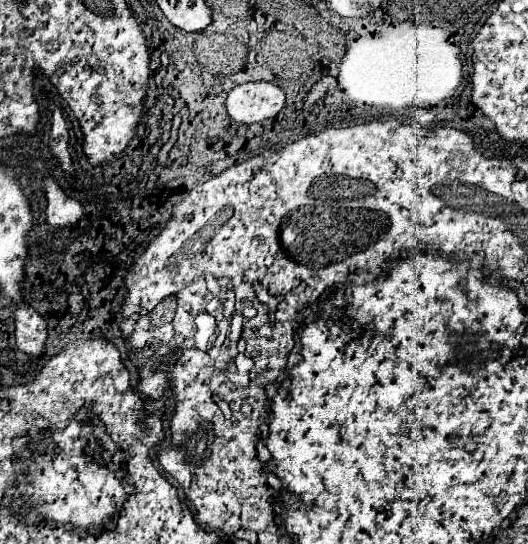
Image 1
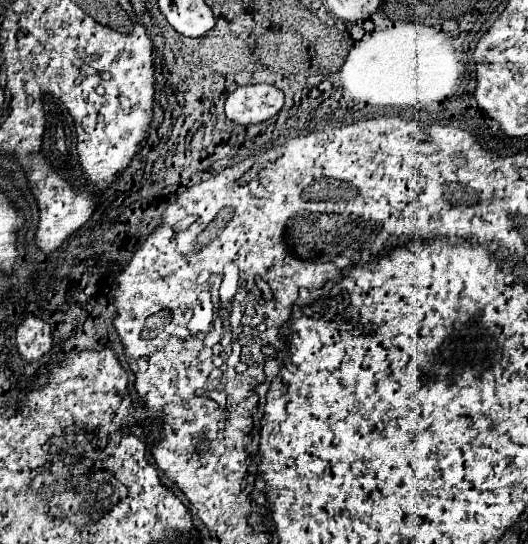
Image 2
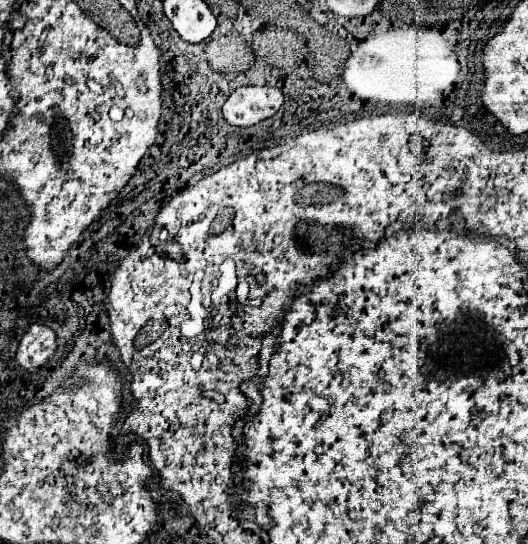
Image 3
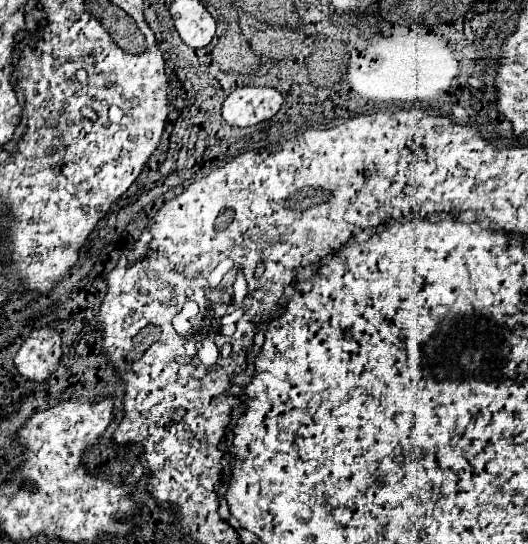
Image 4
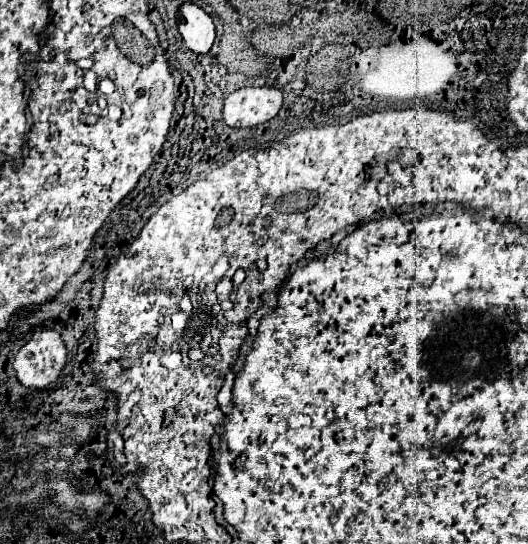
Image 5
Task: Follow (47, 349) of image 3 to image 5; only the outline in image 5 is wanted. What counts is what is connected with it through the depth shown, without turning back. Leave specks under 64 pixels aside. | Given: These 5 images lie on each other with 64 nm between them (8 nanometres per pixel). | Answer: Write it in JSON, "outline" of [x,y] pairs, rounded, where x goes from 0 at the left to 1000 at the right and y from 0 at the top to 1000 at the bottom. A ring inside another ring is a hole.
{"outline":[[[80,607],[42,636],[27,662],[34,702],[49,713],[83,717],[102,706],[125,673],[125,636],[106,607]]]}

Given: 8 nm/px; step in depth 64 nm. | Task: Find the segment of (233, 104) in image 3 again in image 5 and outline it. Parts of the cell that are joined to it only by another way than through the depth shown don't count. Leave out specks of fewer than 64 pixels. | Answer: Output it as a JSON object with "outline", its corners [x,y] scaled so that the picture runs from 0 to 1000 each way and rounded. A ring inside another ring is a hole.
{"outline":[[[455,162],[424,184],[424,224],[439,235],[481,235],[515,221],[534,199],[527,162]]]}

